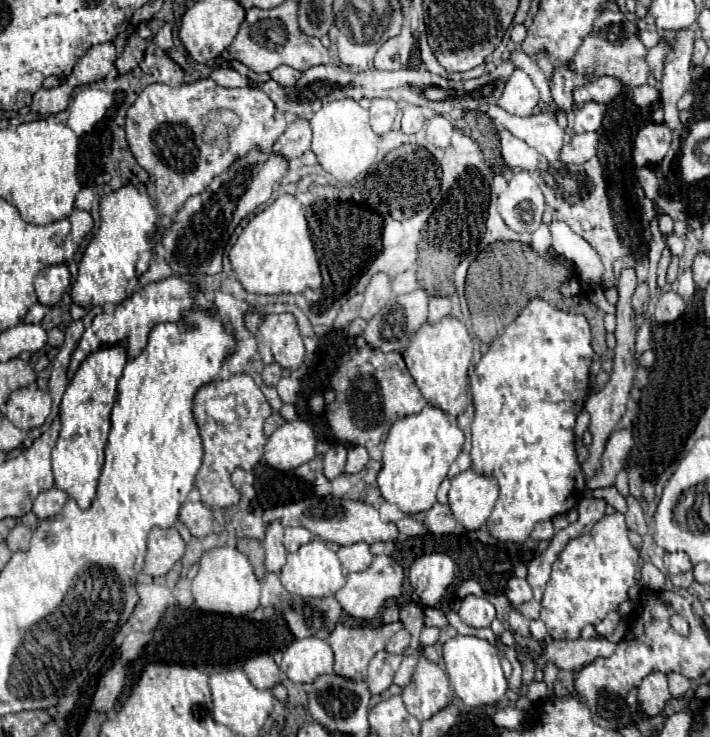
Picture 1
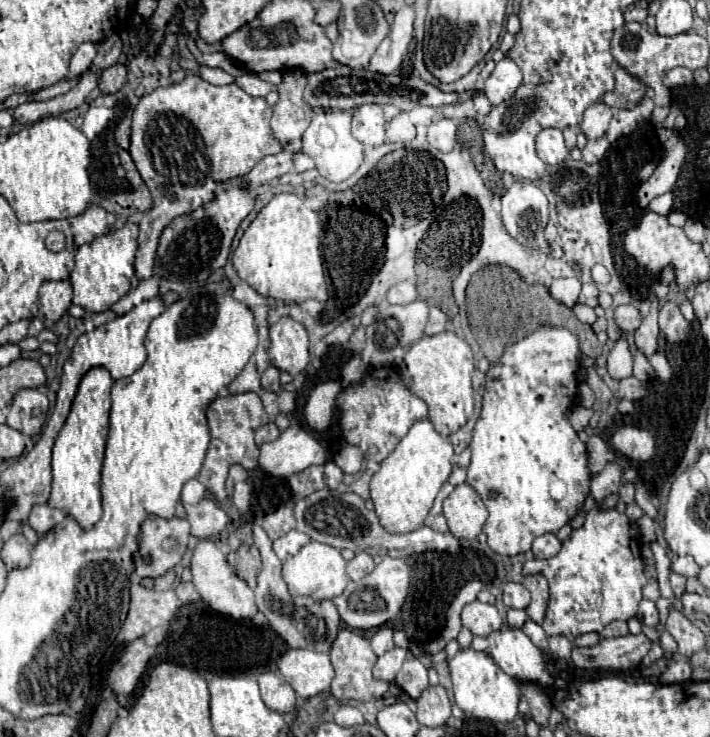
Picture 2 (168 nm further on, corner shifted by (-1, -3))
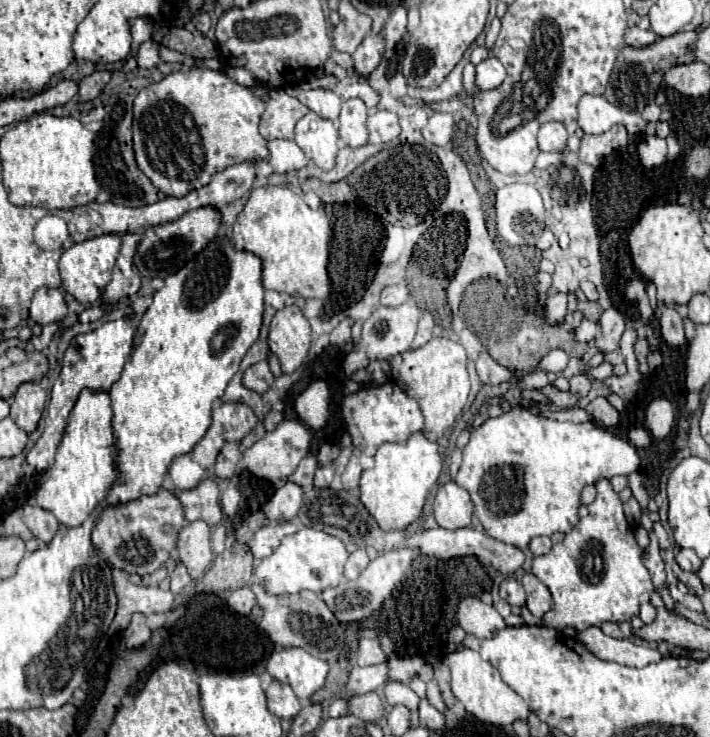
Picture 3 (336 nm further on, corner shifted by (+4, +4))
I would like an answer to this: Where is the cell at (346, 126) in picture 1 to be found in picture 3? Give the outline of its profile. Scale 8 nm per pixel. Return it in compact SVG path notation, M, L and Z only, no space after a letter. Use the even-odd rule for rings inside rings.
M308 112L298 120L294 130L294 142L304 150L304 154L314 160L316 166L330 170L336 162L336 152L340 150L340 138L336 122L324 120L314 112Z

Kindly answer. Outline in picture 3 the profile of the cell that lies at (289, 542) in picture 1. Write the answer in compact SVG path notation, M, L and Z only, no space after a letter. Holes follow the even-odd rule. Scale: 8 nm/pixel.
M274 522L274 524L266 524L262 528L256 530L256 534L252 536L252 540L248 542L250 552L254 554L256 560L270 556L278 546L280 540L288 534L294 534L298 530L296 524L292 522Z

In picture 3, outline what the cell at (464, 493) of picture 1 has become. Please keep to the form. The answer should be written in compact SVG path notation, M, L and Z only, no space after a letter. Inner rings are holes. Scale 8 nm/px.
M456 482L442 484L434 498L434 518L440 528L456 530L470 526L474 504L464 488Z

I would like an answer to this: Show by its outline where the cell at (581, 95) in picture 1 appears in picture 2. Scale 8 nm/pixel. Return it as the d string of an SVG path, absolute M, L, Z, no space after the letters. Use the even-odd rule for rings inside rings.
M619 67L619 71L615 73L615 89L605 93L599 101L609 105L609 107L621 107L621 109L631 109L639 103L639 99L643 99L645 95L645 85L631 77L625 69Z

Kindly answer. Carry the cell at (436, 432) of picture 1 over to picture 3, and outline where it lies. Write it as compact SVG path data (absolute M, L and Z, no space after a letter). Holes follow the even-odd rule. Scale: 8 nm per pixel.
M416 432L406 444L382 444L374 460L374 468L362 472L360 502L384 532L408 528L418 520L430 488L440 476L442 458L438 454L438 444L430 442L422 432Z

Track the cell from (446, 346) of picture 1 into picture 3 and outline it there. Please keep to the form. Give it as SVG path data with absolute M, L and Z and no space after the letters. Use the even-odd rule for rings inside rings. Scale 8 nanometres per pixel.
M432 338L418 350L407 350L388 359L392 370L392 378L408 396L412 396L422 414L424 414L424 434L430 440L438 440L444 436L448 428L454 426L456 418L462 414L462 408L468 400L470 380L466 370L466 350L462 344L452 342L448 338Z

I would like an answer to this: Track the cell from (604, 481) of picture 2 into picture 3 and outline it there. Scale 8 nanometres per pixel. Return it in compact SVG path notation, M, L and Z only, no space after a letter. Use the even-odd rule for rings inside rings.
M598 480L596 490L598 496L588 506L590 514L566 534L564 542L554 544L548 554L532 562L532 574L548 586L554 598L554 608L544 616L544 624L556 630L566 626L584 630L604 622L630 622L654 590L642 560L644 550L634 540L634 530L624 516L618 494L608 480Z

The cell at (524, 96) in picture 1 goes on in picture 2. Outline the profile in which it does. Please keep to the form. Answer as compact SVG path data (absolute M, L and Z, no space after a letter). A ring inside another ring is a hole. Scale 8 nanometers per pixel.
M505 57L503 61L497 63L497 67L489 75L489 79L485 79L483 91L485 91L487 99L493 105L497 105L497 103L503 103L505 99L511 99L519 85L521 85L521 71L513 63L513 59Z

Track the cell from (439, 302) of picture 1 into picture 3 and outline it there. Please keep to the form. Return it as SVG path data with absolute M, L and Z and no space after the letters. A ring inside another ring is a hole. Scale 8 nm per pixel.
M424 312L422 318L420 318L420 324L418 324L418 332L416 332L416 338L414 338L414 348L426 344L430 338L432 338L432 330L434 330L434 316L430 312Z

